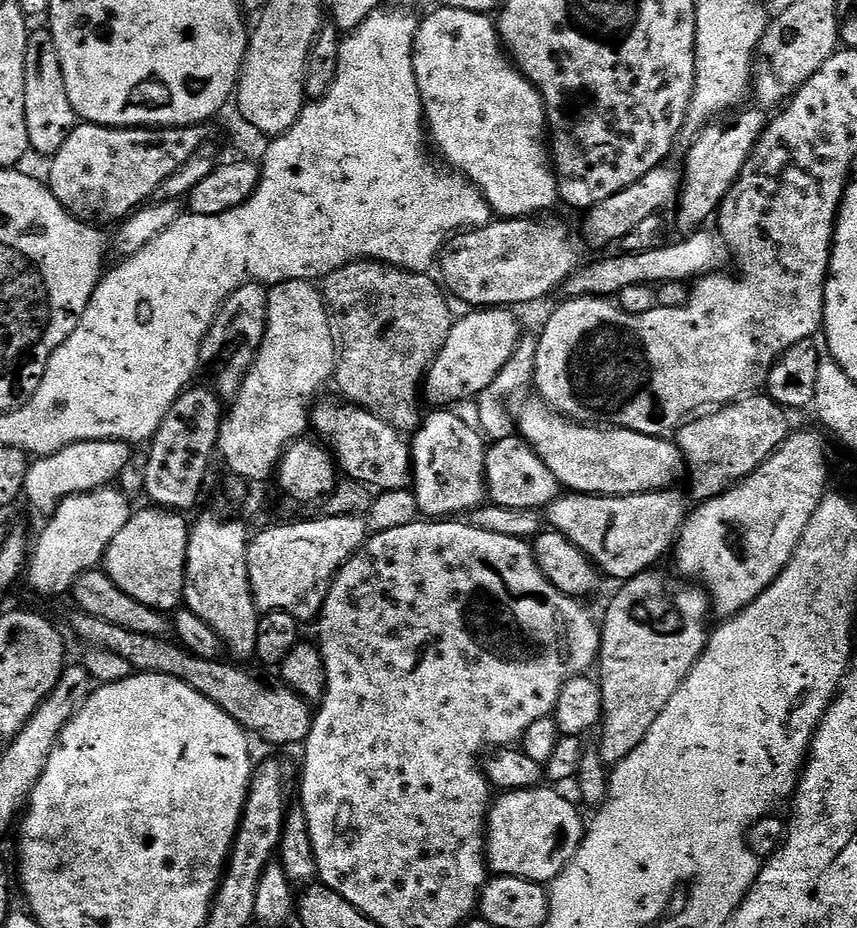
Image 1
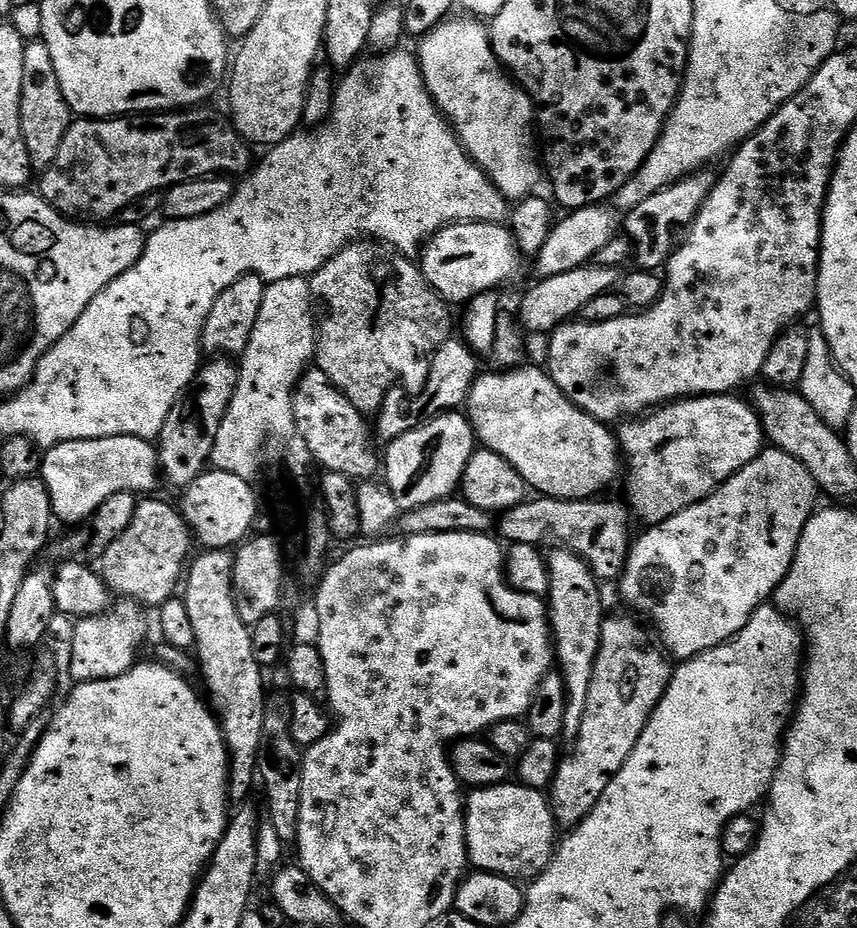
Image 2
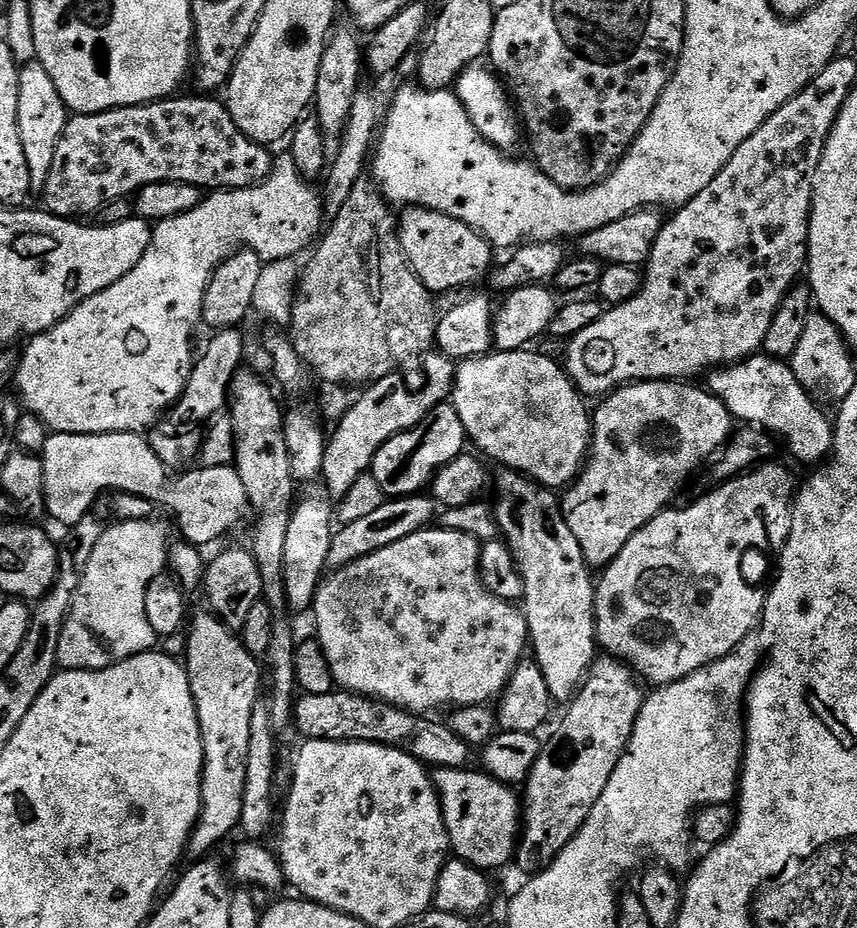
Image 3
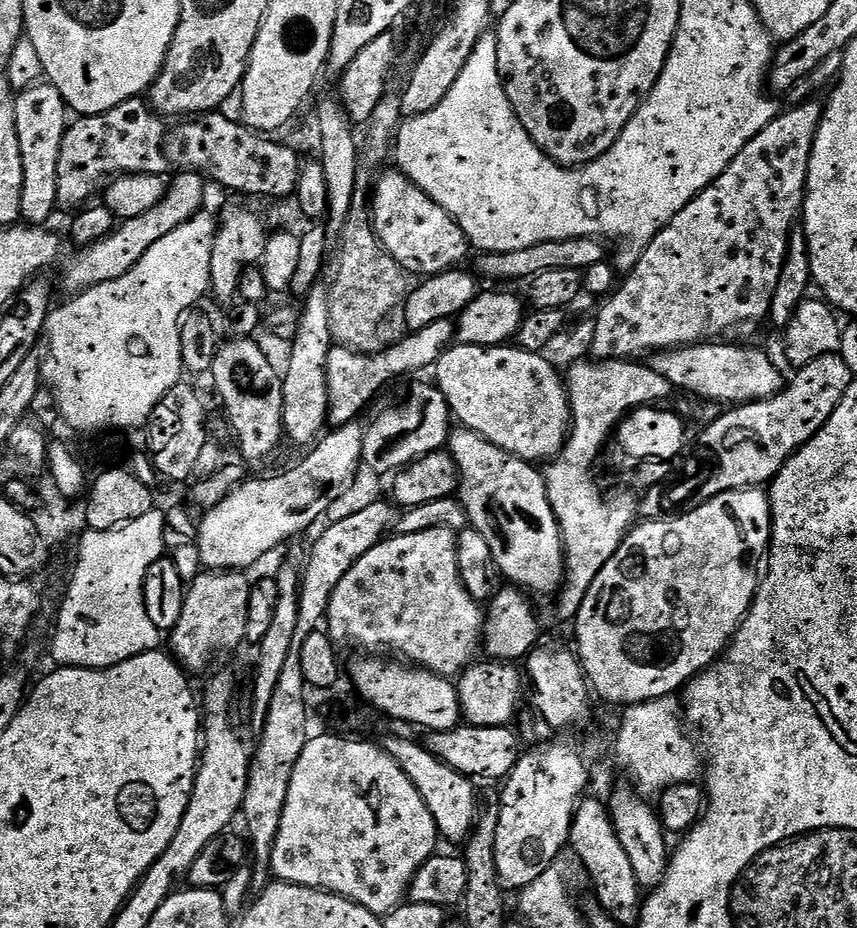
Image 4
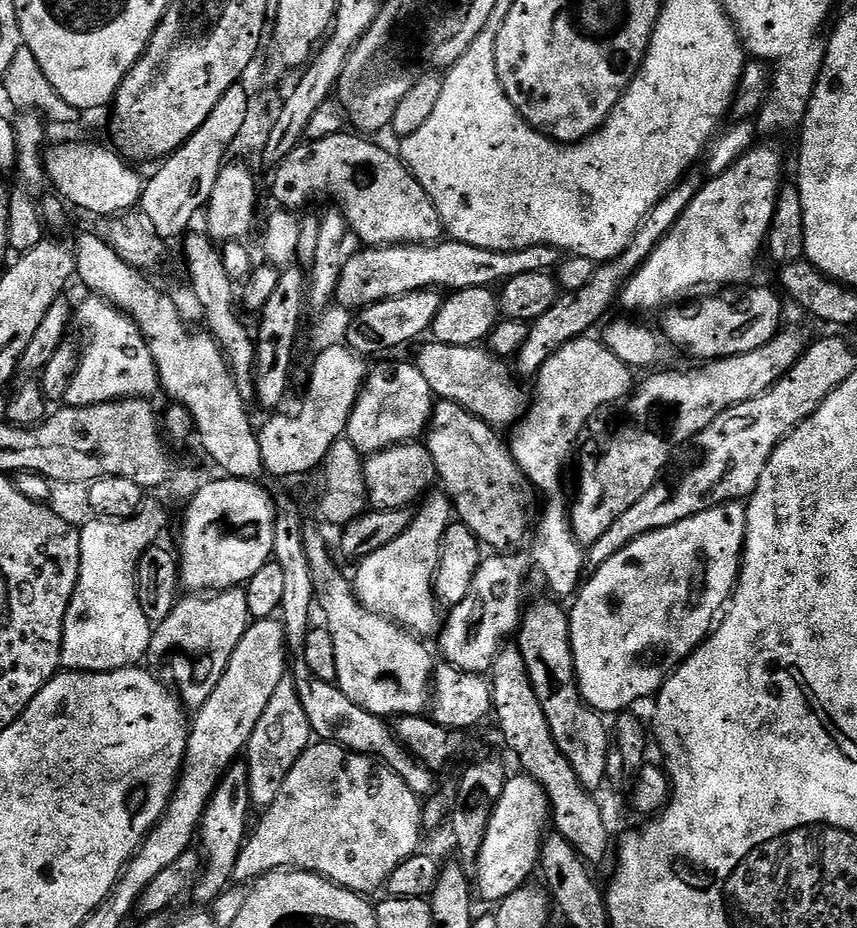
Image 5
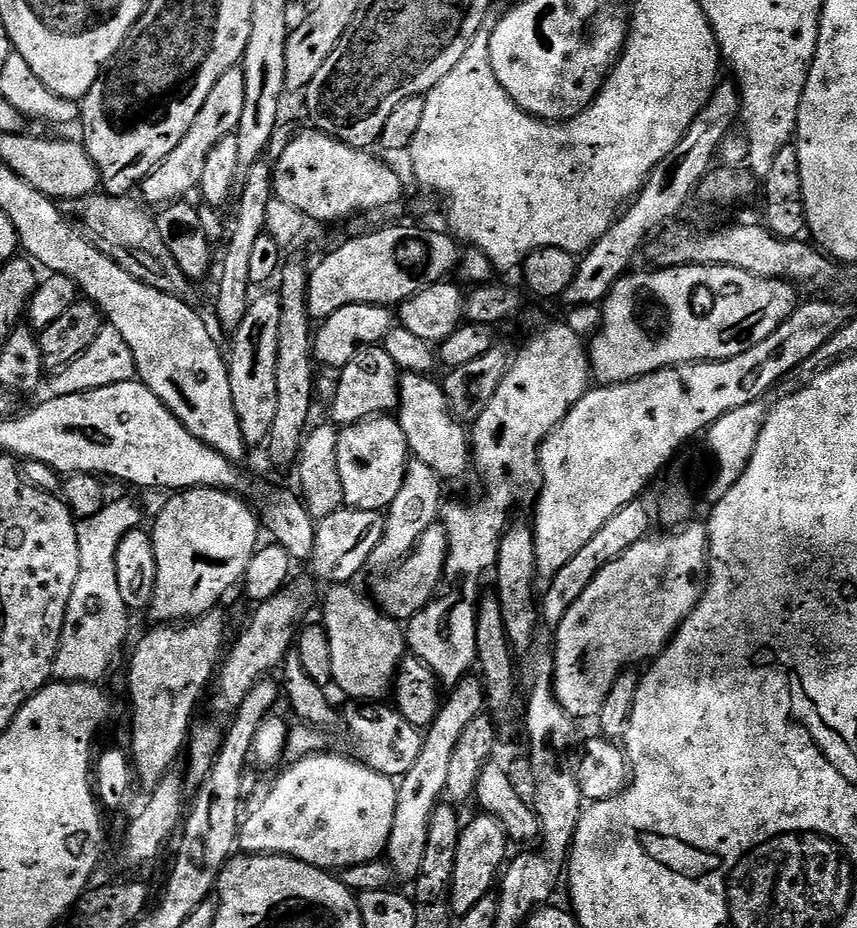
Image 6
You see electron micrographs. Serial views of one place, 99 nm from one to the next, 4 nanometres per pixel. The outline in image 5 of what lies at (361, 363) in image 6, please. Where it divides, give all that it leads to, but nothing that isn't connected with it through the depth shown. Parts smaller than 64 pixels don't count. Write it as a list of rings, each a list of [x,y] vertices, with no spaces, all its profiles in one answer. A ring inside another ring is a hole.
[[[415,363],[380,364],[367,373],[350,414],[346,439],[362,454],[380,452],[395,444],[407,444],[425,435],[429,427],[434,395]]]

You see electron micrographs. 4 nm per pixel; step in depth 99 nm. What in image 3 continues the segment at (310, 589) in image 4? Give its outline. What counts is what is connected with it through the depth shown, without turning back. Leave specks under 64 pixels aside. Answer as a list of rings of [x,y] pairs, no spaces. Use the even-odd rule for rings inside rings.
[[[428,494],[386,500],[372,513],[366,514],[365,517],[358,518],[352,523],[341,525],[333,533],[330,552],[327,554],[327,569],[336,571],[339,568],[344,568],[350,562],[373,553],[374,550],[385,548],[396,541],[401,541],[402,538],[409,537],[412,533],[423,531],[433,523],[432,518],[435,514],[437,517],[438,505]]]

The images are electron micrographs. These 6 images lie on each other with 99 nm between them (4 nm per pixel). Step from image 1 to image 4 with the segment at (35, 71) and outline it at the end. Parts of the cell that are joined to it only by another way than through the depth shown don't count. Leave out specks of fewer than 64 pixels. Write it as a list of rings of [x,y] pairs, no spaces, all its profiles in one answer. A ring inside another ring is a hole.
[[[41,82],[25,88],[17,95],[14,122],[18,130],[18,146],[22,150],[22,216],[29,225],[47,225],[48,215],[56,204],[58,194],[58,154],[62,150],[64,131],[70,123],[70,109],[53,84]]]

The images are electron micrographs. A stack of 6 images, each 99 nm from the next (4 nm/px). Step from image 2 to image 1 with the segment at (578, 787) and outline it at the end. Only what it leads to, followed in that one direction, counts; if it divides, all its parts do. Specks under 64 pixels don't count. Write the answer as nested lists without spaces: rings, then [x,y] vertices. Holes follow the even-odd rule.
[[[654,574],[645,575],[643,578],[637,578],[625,583],[624,588],[612,600],[612,605],[608,608],[608,613],[604,616],[604,624],[600,628],[600,658],[598,661],[598,673],[600,672],[600,681],[598,687],[600,690],[600,710],[602,713],[602,723],[599,725],[598,733],[600,732],[600,753],[599,759],[605,765],[615,766],[624,760],[648,737],[648,731],[656,722],[660,715],[666,710],[668,703],[686,682],[688,675],[692,673],[692,668],[699,662],[700,657],[704,655],[709,641],[710,628],[708,630],[708,616],[710,617],[710,600],[707,595],[699,587],[684,586],[688,588],[679,588],[676,584],[663,584]]]

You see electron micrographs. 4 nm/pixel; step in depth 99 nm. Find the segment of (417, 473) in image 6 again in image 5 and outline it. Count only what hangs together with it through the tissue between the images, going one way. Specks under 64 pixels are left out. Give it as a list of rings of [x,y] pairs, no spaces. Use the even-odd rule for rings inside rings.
[[[440,490],[429,491],[423,504],[424,509],[413,515],[410,527],[402,534],[398,534],[398,538],[394,538],[394,542],[382,546],[382,550],[374,550],[355,565],[354,587],[360,605],[366,610],[379,612],[380,615],[396,621],[400,627],[407,628],[417,637],[429,638],[428,636],[435,637],[442,627],[442,612],[440,616],[439,610],[441,611],[441,609],[438,607],[434,581],[436,571],[440,569],[440,549],[444,543],[444,531],[449,524],[453,523],[454,509],[451,500]]]

